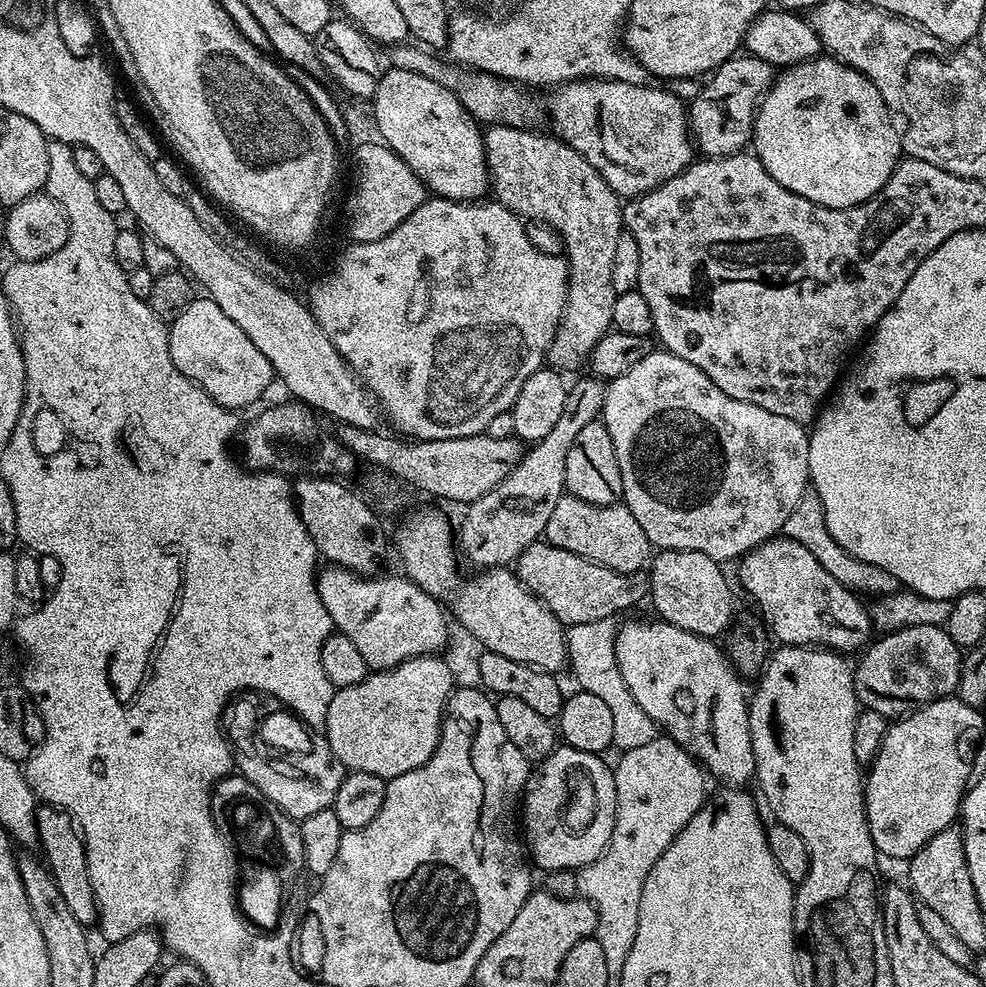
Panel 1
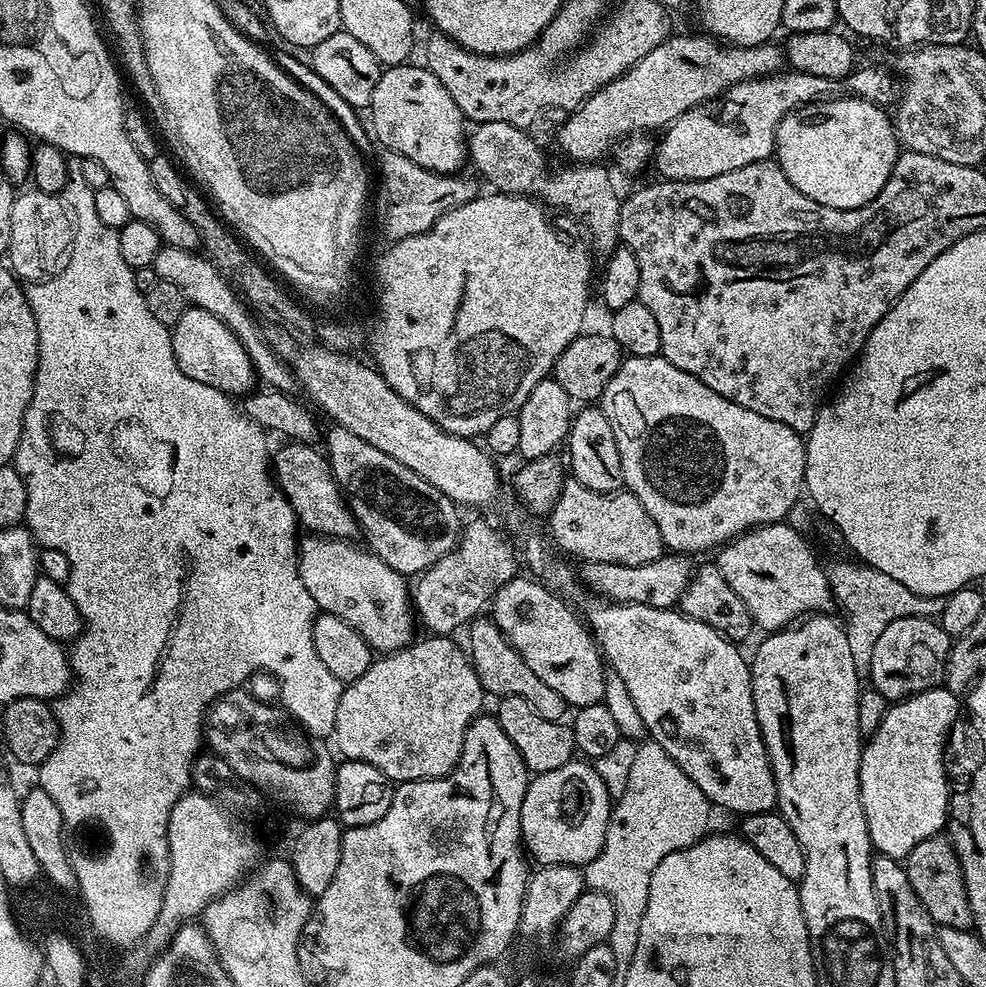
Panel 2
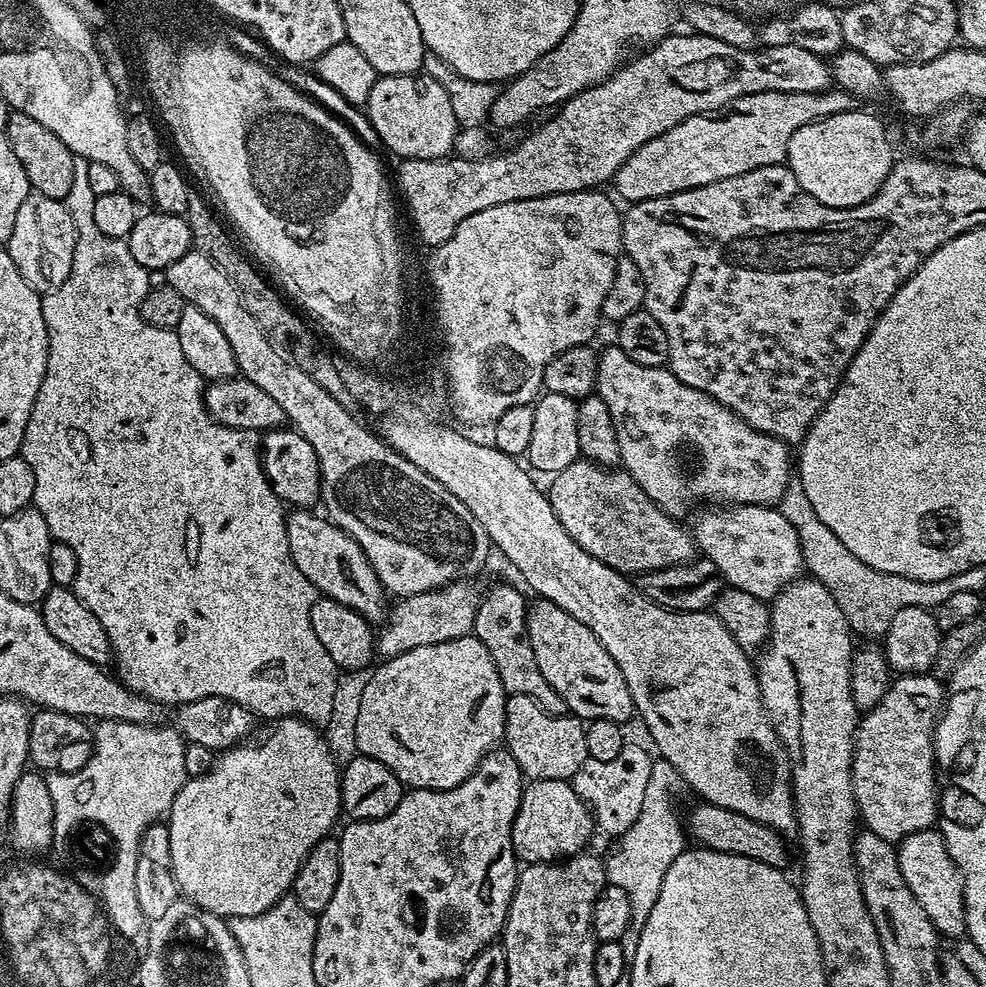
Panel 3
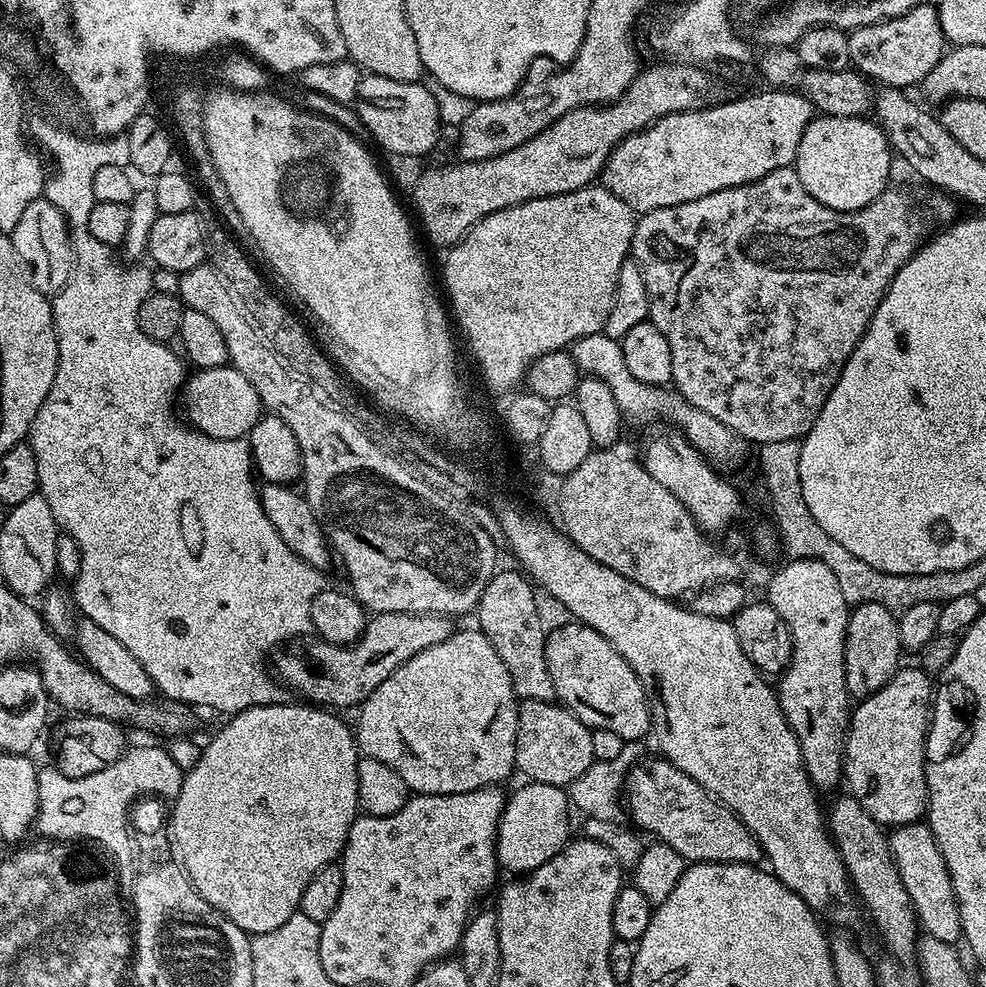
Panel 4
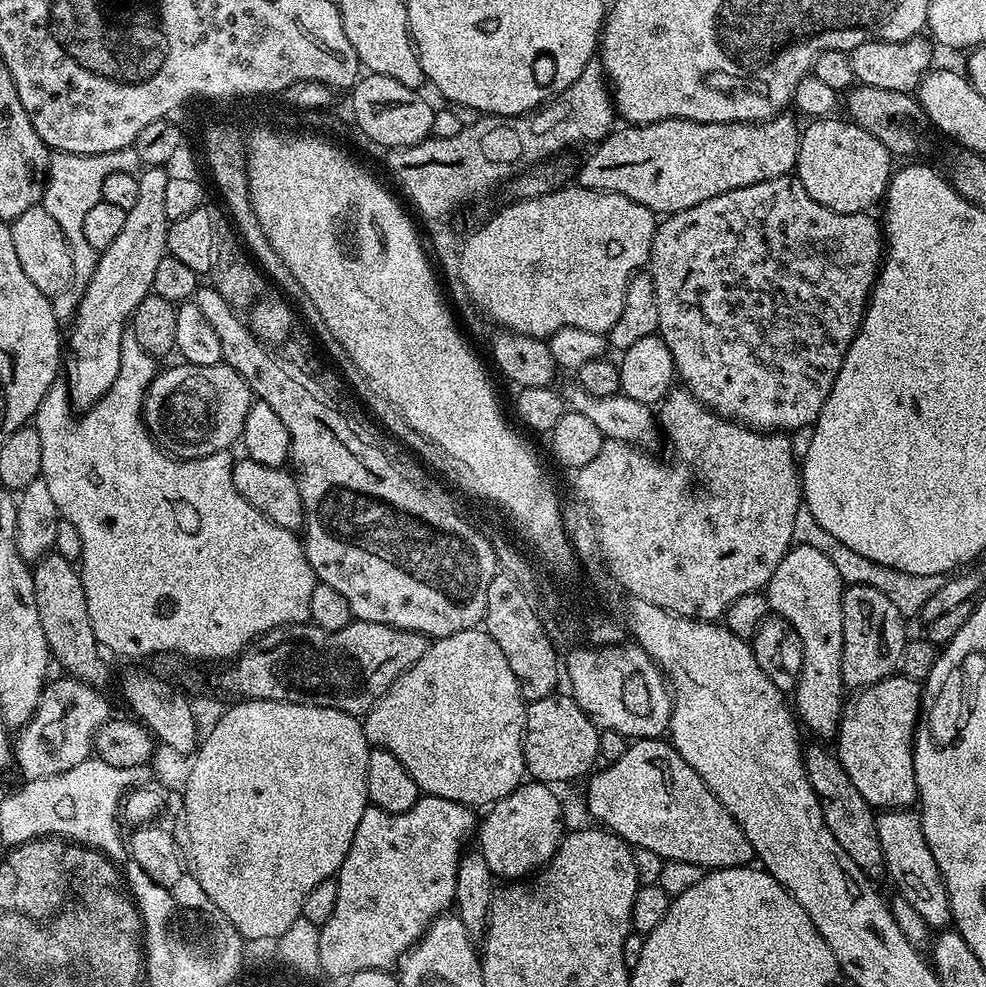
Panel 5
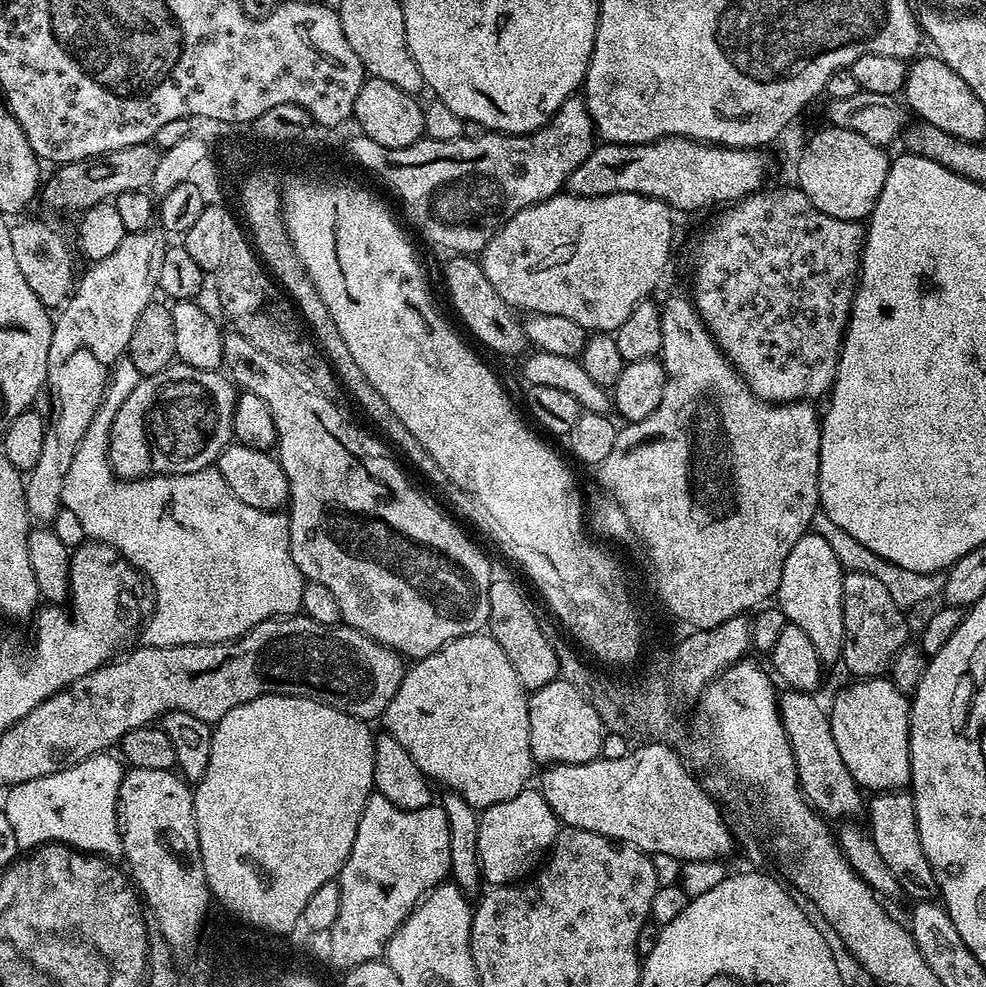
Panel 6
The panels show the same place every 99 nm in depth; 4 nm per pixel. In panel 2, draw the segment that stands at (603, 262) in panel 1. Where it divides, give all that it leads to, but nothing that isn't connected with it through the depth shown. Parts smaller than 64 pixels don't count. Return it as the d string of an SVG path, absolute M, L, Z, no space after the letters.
M486 122L477 125L469 133L466 142L466 152L469 161L482 174L483 178L492 184L495 191L508 195L531 195L549 207L562 208L572 215L583 218L588 223L588 232L592 235L591 247L597 248L601 254L613 252L618 247L620 235L620 194L617 194L614 182L603 165L588 162L585 164L566 164L558 170L550 170L546 158L532 135L525 129L510 125L508 122Z

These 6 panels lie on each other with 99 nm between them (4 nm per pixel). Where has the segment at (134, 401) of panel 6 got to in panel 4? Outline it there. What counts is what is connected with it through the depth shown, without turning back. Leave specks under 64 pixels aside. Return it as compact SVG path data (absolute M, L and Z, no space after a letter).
M231 366L202 368L185 379L182 389L187 423L197 432L219 440L238 440L247 437L251 428L260 421L262 405L258 390L246 382L243 374Z

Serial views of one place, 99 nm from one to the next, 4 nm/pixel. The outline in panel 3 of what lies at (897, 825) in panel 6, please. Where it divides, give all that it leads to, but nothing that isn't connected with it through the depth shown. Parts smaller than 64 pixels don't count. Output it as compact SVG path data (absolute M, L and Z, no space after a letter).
M930 827L910 834L905 840L900 841L896 857L898 866L902 870L902 878L906 878L906 886L910 894L918 898L918 906L926 910L926 918L930 918L936 933L944 938L963 937L968 930L964 880L960 876L954 858L950 858L950 850L946 846L942 833L935 827Z

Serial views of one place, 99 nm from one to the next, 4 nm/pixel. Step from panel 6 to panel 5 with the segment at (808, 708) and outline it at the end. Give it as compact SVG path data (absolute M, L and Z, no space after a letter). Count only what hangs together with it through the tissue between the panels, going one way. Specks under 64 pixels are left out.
M812 742L803 749L804 769L808 775L810 786L822 806L822 818L826 826L830 826L830 834L838 838L838 846L854 858L854 862L861 868L869 878L883 877L884 855L882 854L882 842L878 842L878 826L876 825L877 813L872 805L858 794L858 789L854 787L854 782L850 782L850 774L840 765L840 757L828 752L823 748L823 743Z

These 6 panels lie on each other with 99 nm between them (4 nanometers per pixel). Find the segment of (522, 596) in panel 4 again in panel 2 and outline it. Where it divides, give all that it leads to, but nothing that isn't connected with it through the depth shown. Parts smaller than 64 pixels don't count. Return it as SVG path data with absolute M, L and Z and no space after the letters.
M477 618L467 625L467 632L466 651L482 682L484 691L489 697L526 698L526 702L530 702L530 706L534 706L534 710L538 710L538 714L542 714L542 718L559 721L565 719L564 711L569 711L570 705L562 698L562 694L550 690L550 686L546 686L546 682L542 682L542 678L538 678L538 674L534 674L534 670L530 670L530 666L526 666L522 654L518 654L518 650L514 650L514 646L504 637L497 624L493 624L488 618Z

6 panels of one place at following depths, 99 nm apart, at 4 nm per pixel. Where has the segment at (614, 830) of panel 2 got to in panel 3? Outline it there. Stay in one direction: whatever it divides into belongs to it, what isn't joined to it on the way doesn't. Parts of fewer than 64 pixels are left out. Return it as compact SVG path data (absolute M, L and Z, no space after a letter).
M663 758L653 759L650 780L646 785L646 794L642 801L641 813L625 833L615 841L616 849L606 856L606 880L614 886L622 886L630 898L632 921L621 938L622 954L630 962L638 950L638 938L646 918L650 918L650 910L654 910L654 902L658 902L658 890L662 890L662 878L666 878L666 870L670 870L670 862L678 858L686 850L686 828L682 816L676 813L676 791L682 788L678 770L670 766Z

